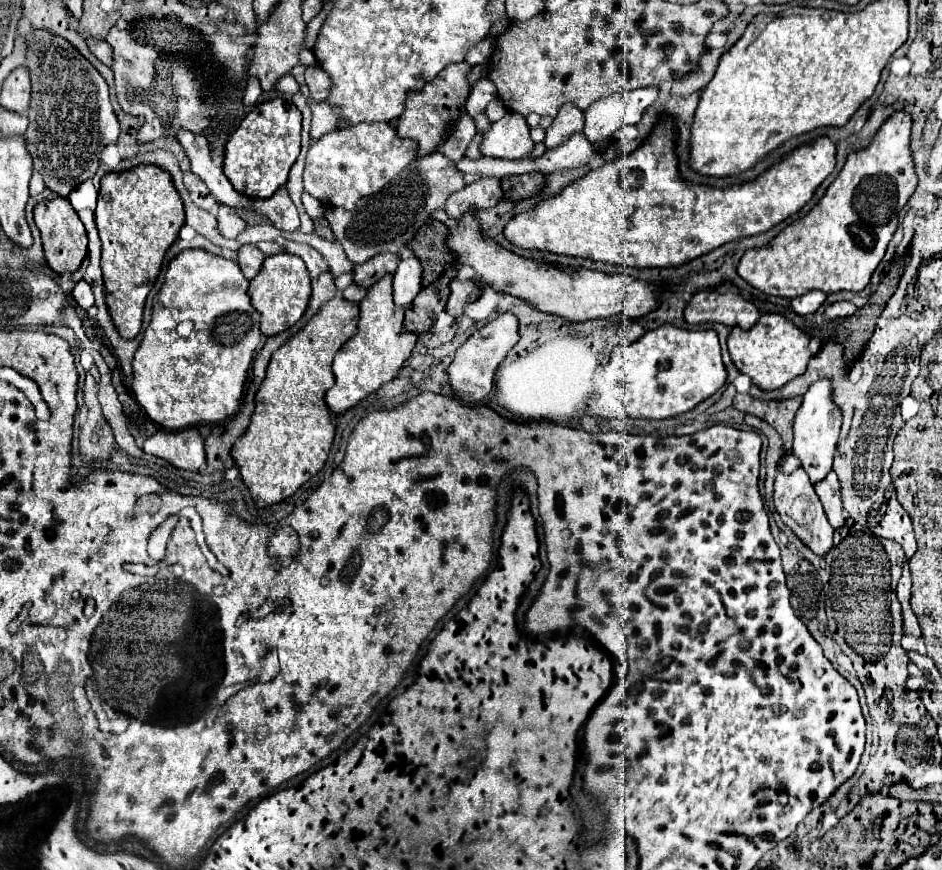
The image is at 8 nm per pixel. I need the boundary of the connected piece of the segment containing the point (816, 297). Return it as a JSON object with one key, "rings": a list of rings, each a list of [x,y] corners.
{"rings":[[[813,290],[811,294],[803,294],[803,296],[799,296],[799,298],[793,298],[793,300],[791,300],[791,308],[793,308],[793,312],[799,314],[799,316],[815,314],[815,312],[823,306],[825,298],[827,298],[827,296],[825,296],[823,292]]]}

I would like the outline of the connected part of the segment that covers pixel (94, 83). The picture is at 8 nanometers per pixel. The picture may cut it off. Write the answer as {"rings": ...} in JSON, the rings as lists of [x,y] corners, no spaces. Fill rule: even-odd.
{"rings":[[[45,30],[31,32],[29,48],[27,48],[27,68],[31,72],[31,106],[29,106],[29,128],[25,132],[27,150],[33,158],[33,170],[37,170],[45,186],[61,198],[67,198],[79,184],[93,178],[97,166],[101,162],[101,152],[107,144],[117,142],[119,138],[119,122],[109,102],[109,88],[101,74],[93,70],[87,58],[83,58],[69,42],[59,36],[53,36]]]}

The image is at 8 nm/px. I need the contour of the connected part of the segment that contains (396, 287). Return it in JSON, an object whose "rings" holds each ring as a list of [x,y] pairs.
{"rings":[[[415,256],[401,258],[393,272],[393,298],[397,306],[411,306],[413,298],[421,290],[421,262]]]}

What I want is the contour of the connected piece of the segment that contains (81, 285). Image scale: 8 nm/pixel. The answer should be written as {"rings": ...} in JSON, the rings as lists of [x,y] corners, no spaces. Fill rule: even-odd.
{"rings":[[[79,280],[79,282],[75,284],[71,296],[75,298],[75,302],[77,302],[83,310],[87,310],[87,308],[91,308],[91,306],[95,304],[95,300],[93,300],[93,292],[91,292],[91,286],[89,286],[85,280]]]}

